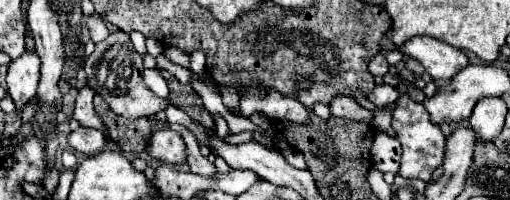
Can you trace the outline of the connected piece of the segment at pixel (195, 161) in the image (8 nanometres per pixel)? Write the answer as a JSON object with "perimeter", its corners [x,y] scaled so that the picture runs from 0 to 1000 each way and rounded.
{"perimeter":[[[339,625],[335,645],[343,645],[347,665],[355,665],[355,685],[363,695],[367,735],[371,735],[371,775],[367,775],[367,825],[375,845],[375,865],[386,865],[386,875],[398,875],[398,885],[425,885],[425,835],[390,765],[390,705],[382,695],[382,675],[375,655],[367,655],[363,635],[355,625]]]}

